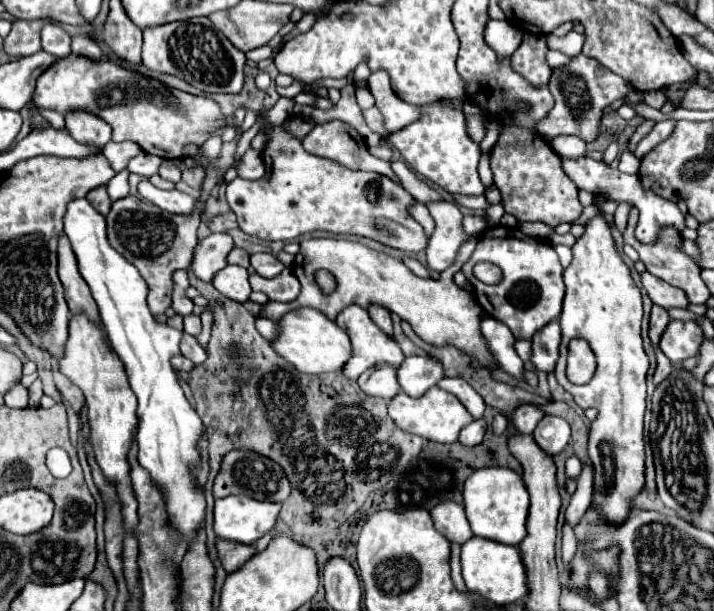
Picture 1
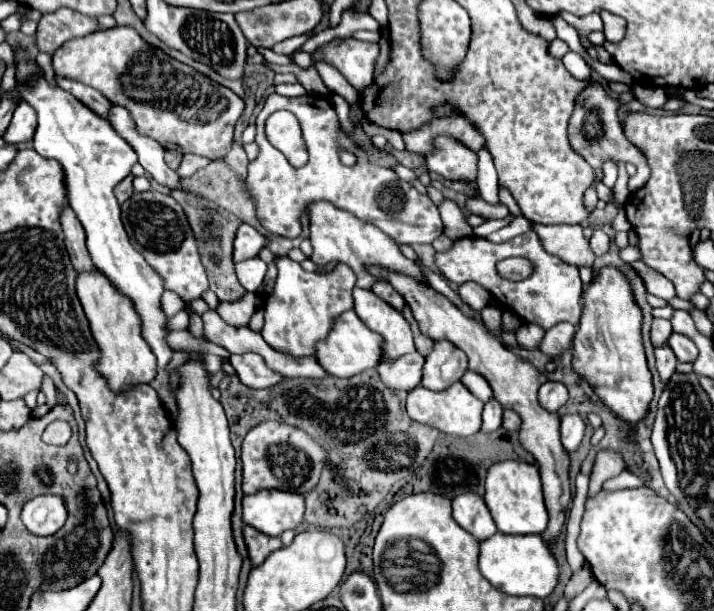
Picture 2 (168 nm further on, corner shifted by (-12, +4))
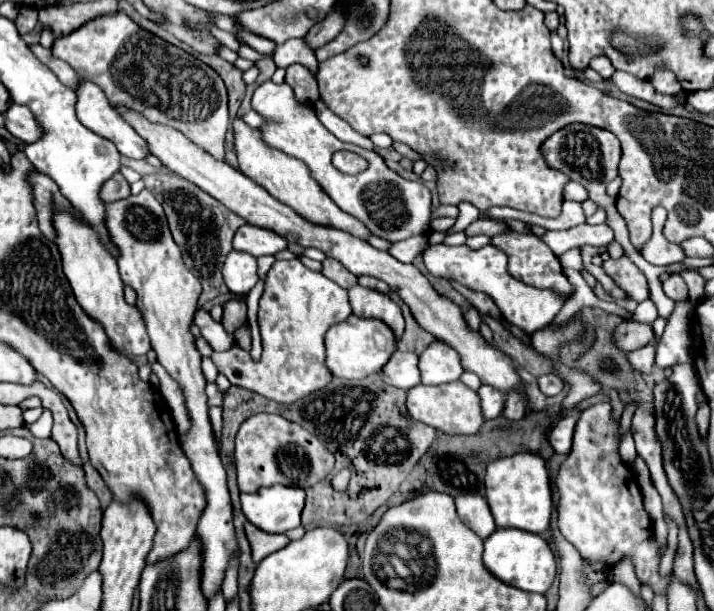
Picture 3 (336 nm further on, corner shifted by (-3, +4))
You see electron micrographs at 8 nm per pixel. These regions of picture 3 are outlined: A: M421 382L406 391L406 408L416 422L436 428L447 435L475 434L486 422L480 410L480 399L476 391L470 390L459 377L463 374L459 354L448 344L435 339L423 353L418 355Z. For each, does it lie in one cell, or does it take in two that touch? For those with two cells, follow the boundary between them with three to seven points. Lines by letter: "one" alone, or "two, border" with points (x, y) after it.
A: two, border (458, 379), (434, 385), (420, 383)

